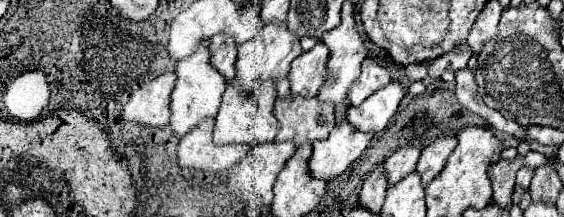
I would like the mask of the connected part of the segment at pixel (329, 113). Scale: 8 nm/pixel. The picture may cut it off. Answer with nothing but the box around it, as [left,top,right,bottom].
[275,96,335,148]

